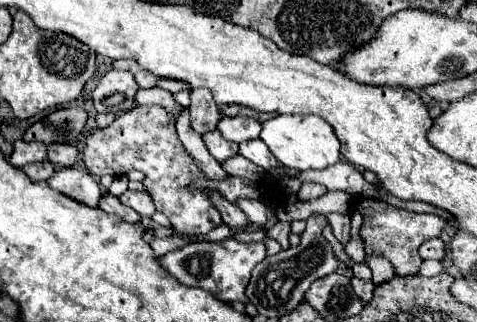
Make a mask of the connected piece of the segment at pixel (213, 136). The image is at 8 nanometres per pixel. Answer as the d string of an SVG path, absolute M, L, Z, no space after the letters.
M218 130L204 134L202 140L204 140L208 152L210 152L210 154L216 158L216 162L220 162L220 164L226 162L228 158L232 158L232 156L238 154L238 144L236 144L236 142L224 140L222 134L220 134Z

